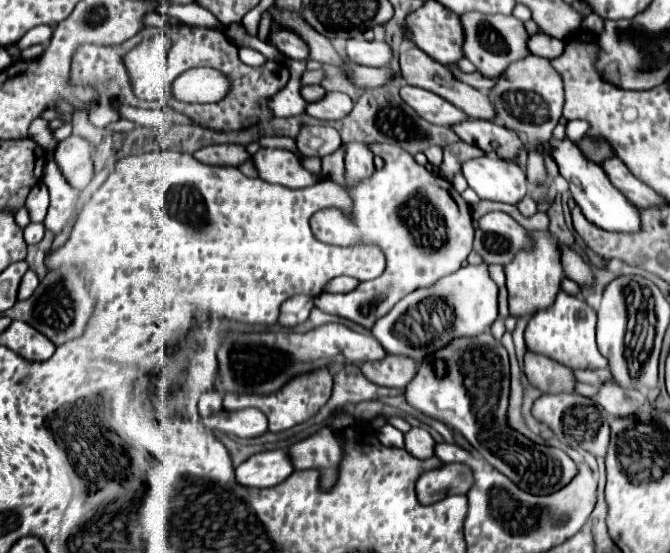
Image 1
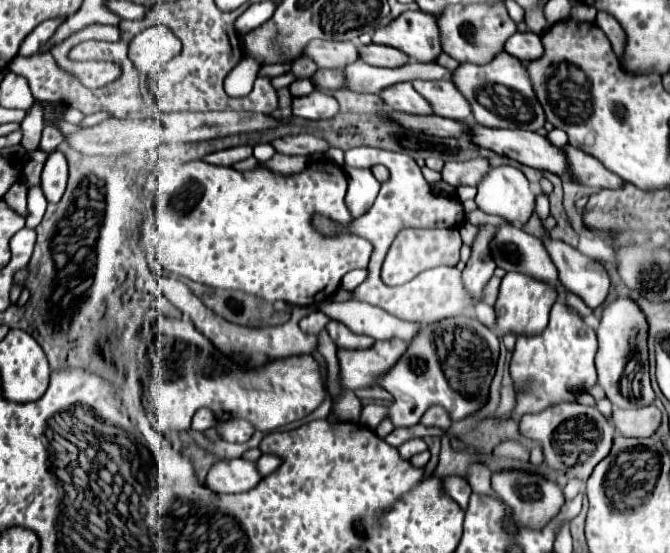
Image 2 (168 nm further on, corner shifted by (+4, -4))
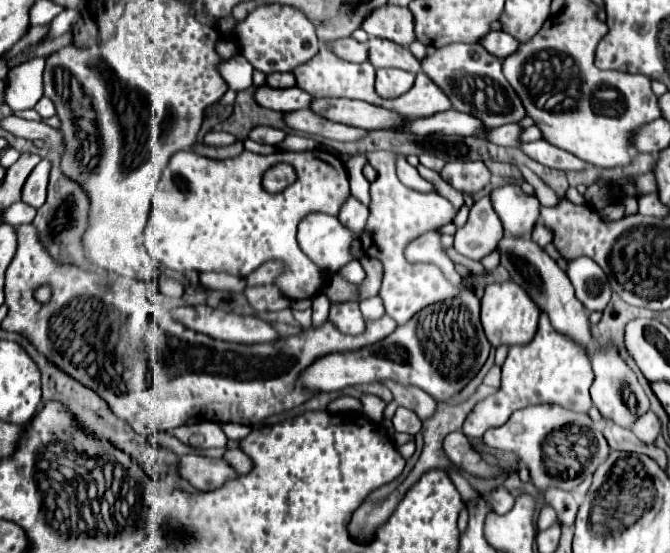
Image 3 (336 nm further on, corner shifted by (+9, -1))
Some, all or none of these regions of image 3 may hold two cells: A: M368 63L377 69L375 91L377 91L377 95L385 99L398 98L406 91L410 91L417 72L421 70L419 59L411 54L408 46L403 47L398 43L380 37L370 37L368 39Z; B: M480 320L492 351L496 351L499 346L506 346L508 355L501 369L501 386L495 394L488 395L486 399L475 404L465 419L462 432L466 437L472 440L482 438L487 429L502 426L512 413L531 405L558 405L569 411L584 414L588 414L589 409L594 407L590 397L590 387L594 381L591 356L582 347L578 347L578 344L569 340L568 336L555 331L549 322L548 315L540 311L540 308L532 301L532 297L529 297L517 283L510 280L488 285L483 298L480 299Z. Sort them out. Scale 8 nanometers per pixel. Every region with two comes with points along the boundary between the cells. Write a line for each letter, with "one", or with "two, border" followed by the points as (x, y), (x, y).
A: two, border (377, 69), (380, 67), (395, 67), (415, 74)
B: two, border (541, 312), (532, 339), (525, 344), (516, 344), (508, 348)

